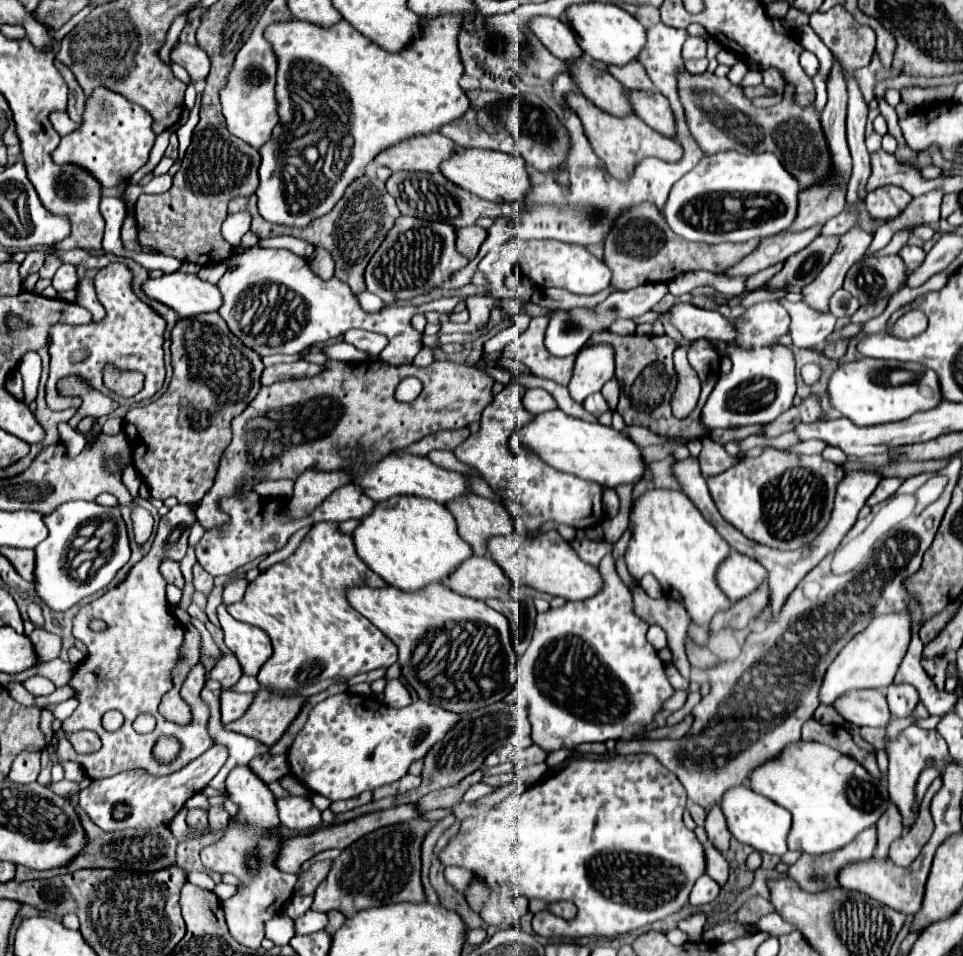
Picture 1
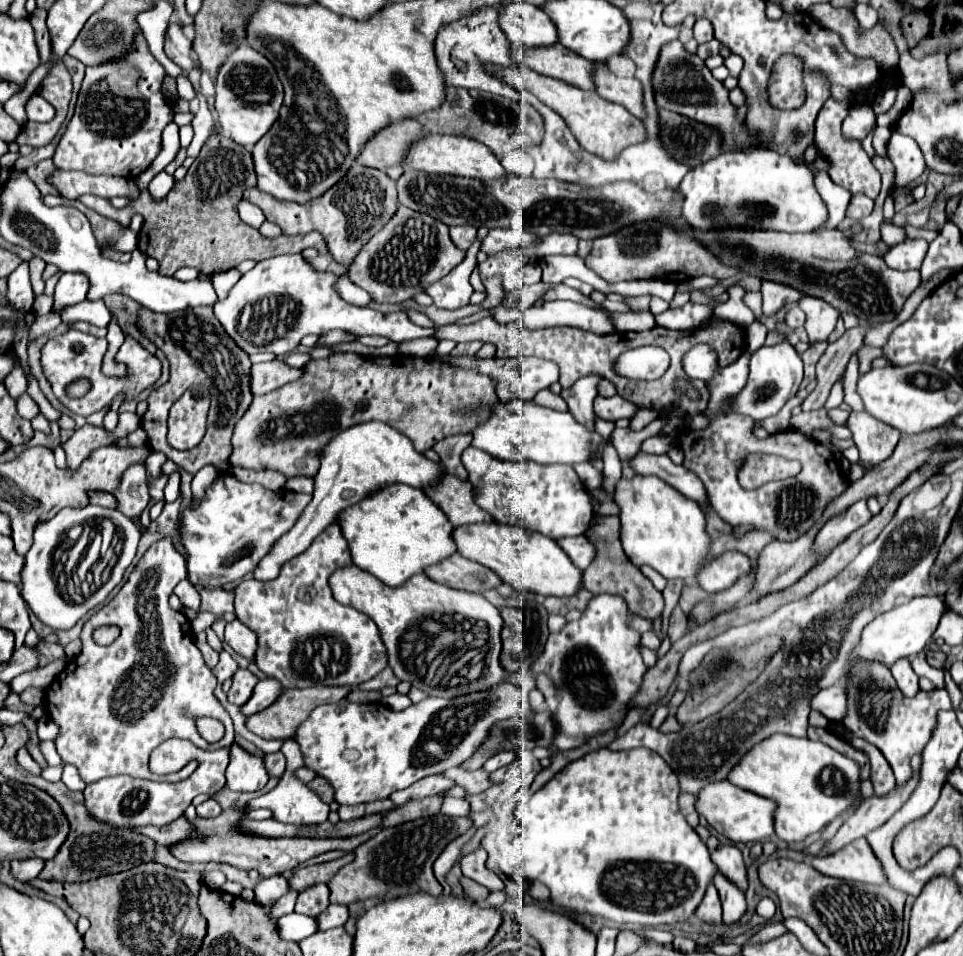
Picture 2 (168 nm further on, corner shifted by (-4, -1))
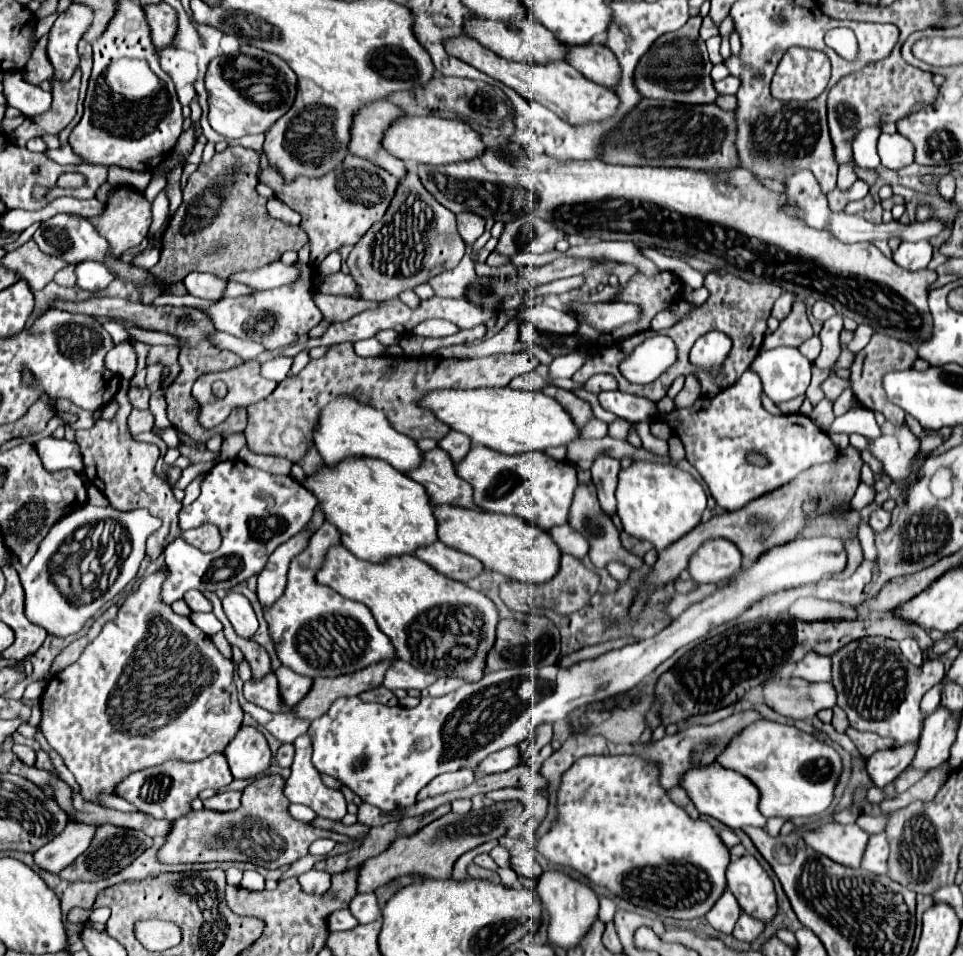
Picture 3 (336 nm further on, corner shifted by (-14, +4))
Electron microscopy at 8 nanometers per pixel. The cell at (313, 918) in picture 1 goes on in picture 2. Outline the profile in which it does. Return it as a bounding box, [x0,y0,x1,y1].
[319,905,349,931]

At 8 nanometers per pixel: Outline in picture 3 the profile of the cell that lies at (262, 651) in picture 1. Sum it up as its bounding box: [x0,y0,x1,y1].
[223,592,257,638]

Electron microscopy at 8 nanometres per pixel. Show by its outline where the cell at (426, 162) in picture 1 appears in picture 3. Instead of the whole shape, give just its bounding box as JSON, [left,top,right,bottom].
[351,102,405,158]

